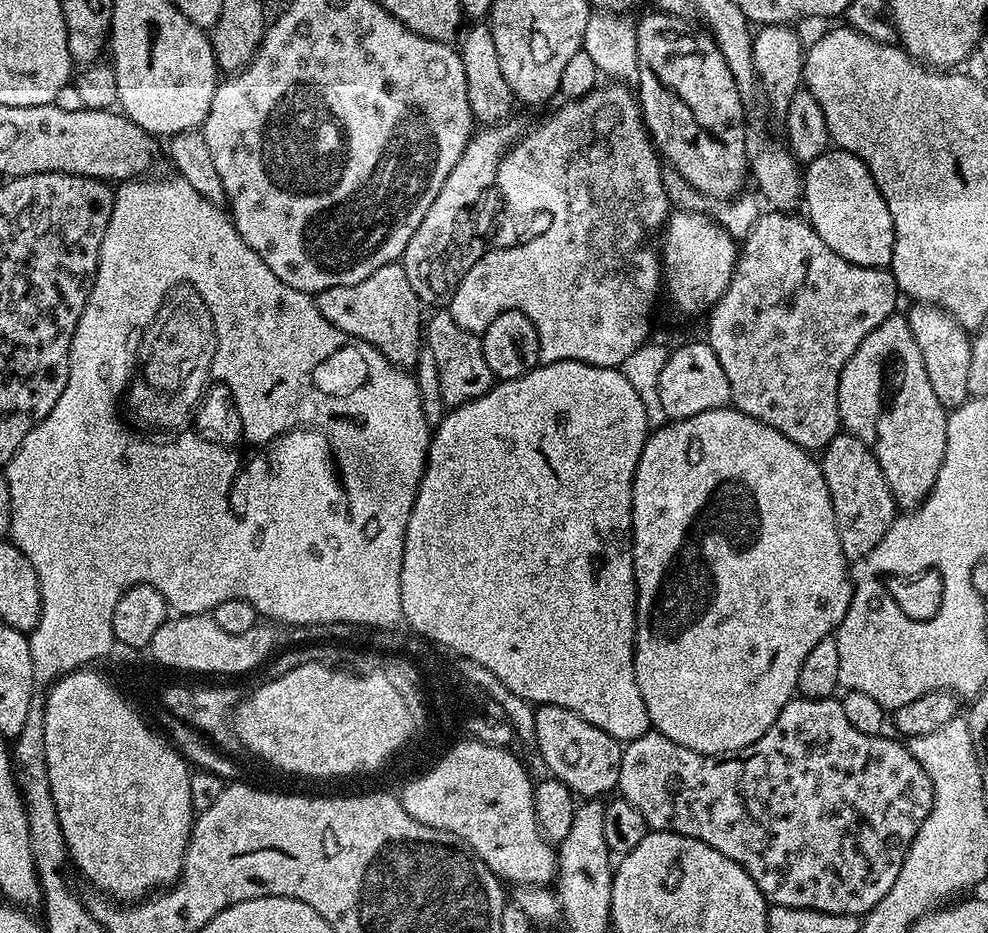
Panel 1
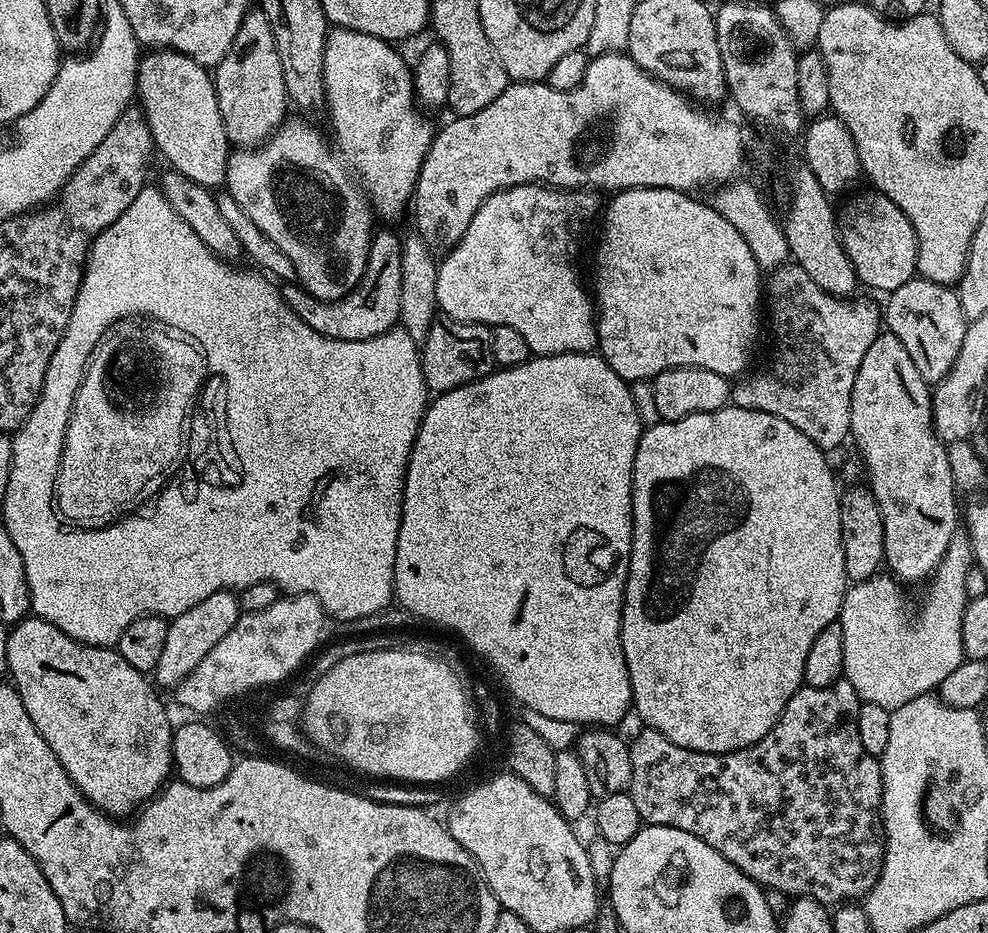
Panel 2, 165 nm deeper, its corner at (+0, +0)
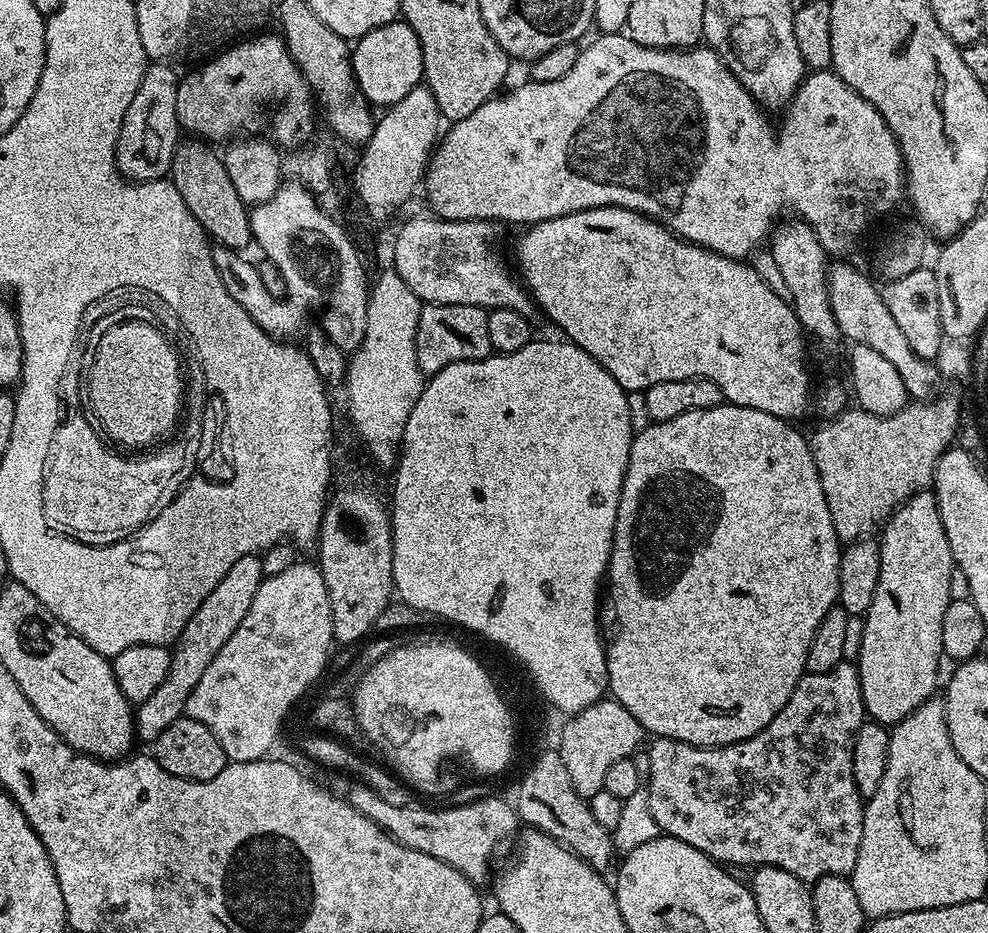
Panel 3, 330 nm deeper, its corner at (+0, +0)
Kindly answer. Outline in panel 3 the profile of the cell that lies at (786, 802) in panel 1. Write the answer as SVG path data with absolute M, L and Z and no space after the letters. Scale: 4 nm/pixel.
M845 662L834 666L834 670L826 670L822 674L808 672L800 677L800 684L790 694L790 702L782 706L782 710L754 738L743 740L737 744L728 744L725 748L699 748L686 742L671 740L665 736L653 739L647 745L646 755L649 760L649 778L646 789L649 794L650 812L657 822L659 831L665 836L673 836L686 846L694 846L694 850L702 850L721 866L741 864L749 870L774 866L794 874L794 878L805 882L821 880L823 876L851 877L854 866L858 862L858 850L862 846L862 822L864 821L865 801L854 782L854 738L858 730L866 723L864 711L864 695L860 689L860 673L856 665Z

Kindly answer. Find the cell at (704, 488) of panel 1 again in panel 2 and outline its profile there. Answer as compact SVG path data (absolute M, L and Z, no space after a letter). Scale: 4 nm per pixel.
M725 406L702 414L690 414L681 420L666 420L645 427L641 431L638 450L634 458L634 470L632 471L632 545L628 559L628 581L624 587L624 609L620 623L620 637L622 638L622 654L626 658L626 670L630 674L632 708L645 720L643 723L647 727L670 738L670 742L691 752L737 752L758 742L766 734L770 734L770 730L778 722L782 710L786 710L786 702L790 702L790 698L794 698L796 691L804 684L806 654L810 654L810 646L814 643L814 638L818 638L818 634L821 630L826 630L826 626L839 621L840 607L850 587L850 581L846 574L846 558L842 554L842 518L840 517L842 492L839 487L836 489L836 476L832 473L832 468L824 456L827 456L825 449L810 442L810 438L806 438L806 434L802 434L802 430L798 430L798 426L790 426L790 422L786 422L774 414L735 406Z

